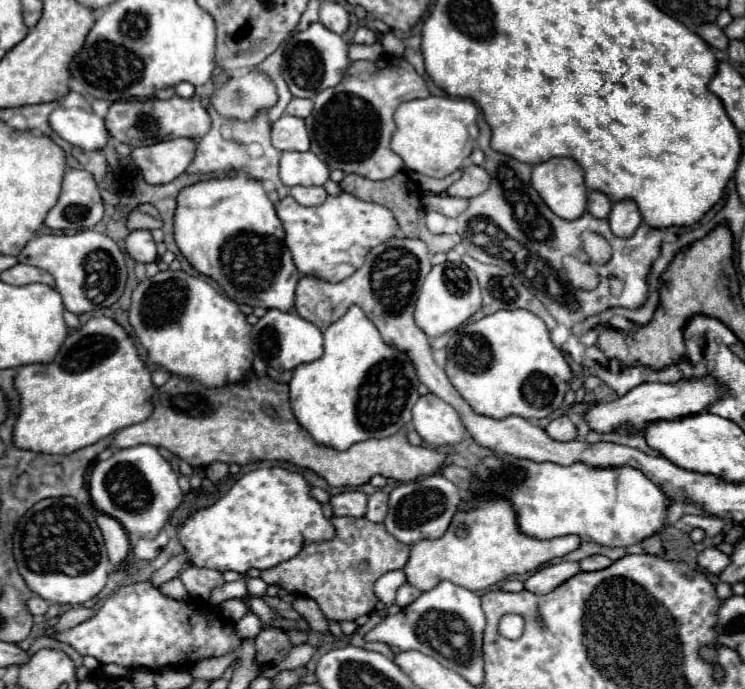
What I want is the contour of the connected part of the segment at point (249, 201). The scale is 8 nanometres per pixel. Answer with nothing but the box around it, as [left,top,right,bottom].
[175,174,301,312]

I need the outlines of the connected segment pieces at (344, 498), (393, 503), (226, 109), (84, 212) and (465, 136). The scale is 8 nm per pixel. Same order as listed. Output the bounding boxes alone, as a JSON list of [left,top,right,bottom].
[[331,492,367,516],[385,474,461,544],[199,70,277,120],[45,170,103,230],[391,96,479,178]]

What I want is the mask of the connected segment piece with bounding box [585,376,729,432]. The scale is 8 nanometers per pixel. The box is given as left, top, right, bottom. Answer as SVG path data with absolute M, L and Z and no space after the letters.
M701 376L701 378L689 378L689 380L681 378L669 384L647 382L647 384L635 386L631 392L611 402L595 404L589 412L585 412L585 418L589 422L589 428L595 432L611 432L619 426L625 426L629 430L643 430L647 424L657 422L657 420L673 420L673 418L699 414L707 410L707 406L725 398L727 392L729 392L727 386L719 384L713 376Z

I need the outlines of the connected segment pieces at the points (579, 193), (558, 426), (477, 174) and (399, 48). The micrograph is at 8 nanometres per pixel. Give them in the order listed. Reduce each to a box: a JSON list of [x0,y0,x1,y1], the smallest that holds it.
[[531,158,587,220],[545,416,577,442],[447,166,489,198],[379,30,403,56]]

